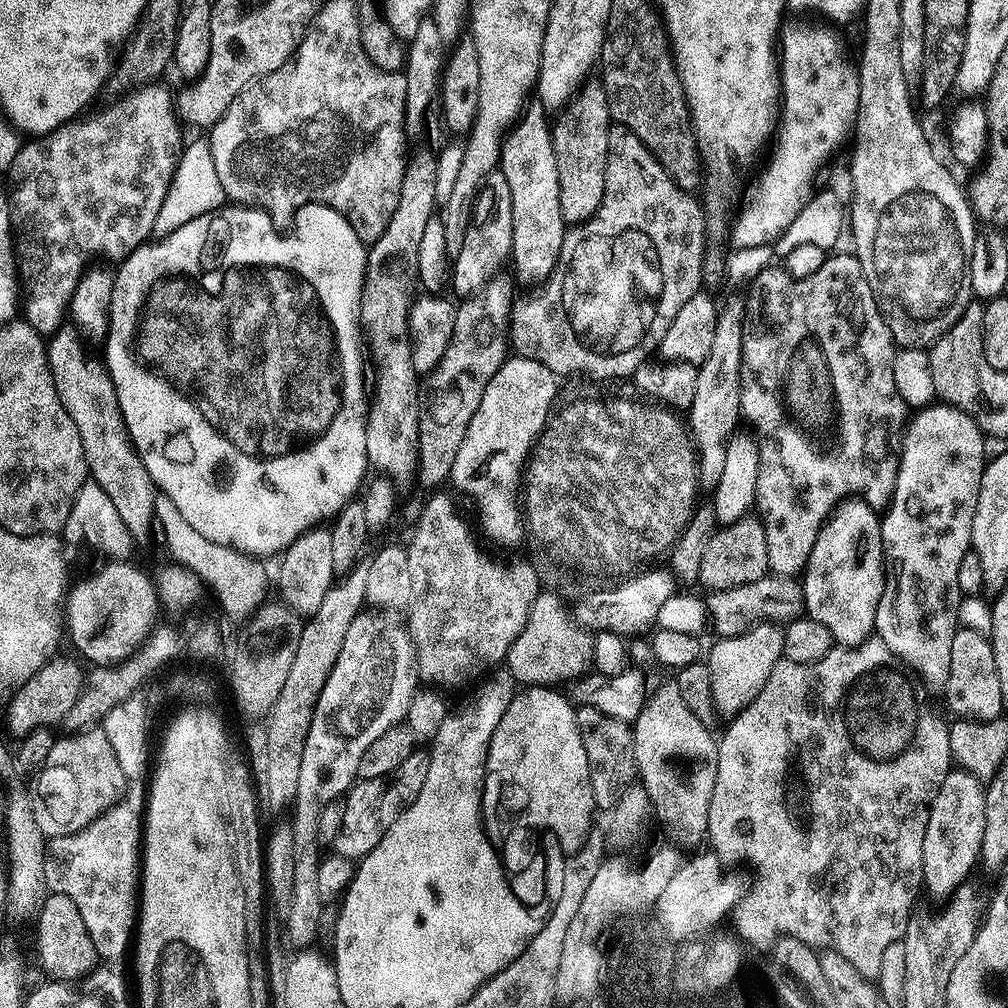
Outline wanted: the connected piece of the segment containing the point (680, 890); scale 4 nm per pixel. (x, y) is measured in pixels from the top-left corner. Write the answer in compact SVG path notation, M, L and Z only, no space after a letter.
M705 851L705 856L688 859L674 874L662 896L654 905L658 916L659 927L668 934L673 941L681 942L689 938L696 938L704 933L704 926L712 924L717 917L729 914L741 903L744 896L744 880L739 871L726 870L719 856L715 852Z

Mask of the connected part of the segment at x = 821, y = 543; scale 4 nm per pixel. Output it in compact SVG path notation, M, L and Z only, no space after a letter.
M859 498L841 500L823 526L818 538L810 550L808 564L802 573L804 589L804 612L807 619L822 622L826 630L830 630L833 641L845 648L852 648L873 635L878 614L878 602L884 589L884 547L882 546L882 530L880 516L874 509Z

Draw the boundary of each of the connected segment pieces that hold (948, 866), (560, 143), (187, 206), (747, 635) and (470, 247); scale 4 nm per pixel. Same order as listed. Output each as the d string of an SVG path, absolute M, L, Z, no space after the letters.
M963 770L948 773L930 806L930 822L926 822L926 842L922 844L924 863L923 887L939 898L951 896L952 891L972 872L981 859L982 834L986 830L985 785Z
M590 78L581 85L580 91L557 113L557 120L551 125L554 158L558 162L558 202L562 206L565 225L584 224L600 209L602 194L606 190L606 162L608 161L609 134L612 119L609 114L609 100L603 81Z
M207 139L185 143L170 188L166 190L166 199L158 210L158 218L154 218L154 233L157 237L174 234L174 230L186 226L186 222L194 222L194 218L203 216L209 217L213 212L225 207L225 204L222 182L218 182L218 170L214 170L214 154Z
M779 623L756 624L737 636L725 636L715 641L712 649L707 649L706 663L710 670L710 682L714 693L714 703L719 713L731 718L750 702L766 686L770 670L784 654L784 628Z
M495 170L485 178L472 201L471 216L463 239L462 251L460 251L458 258L451 261L450 264L450 288L453 288L460 296L472 296L475 292L477 294L483 293L491 285L488 283L499 274L500 267L509 263L511 254L512 207L510 206L510 186L506 183L506 178L500 171Z

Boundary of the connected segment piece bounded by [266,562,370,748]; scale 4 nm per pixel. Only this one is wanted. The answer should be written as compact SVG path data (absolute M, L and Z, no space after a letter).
M368 562L356 564L343 579L326 590L322 606L318 606L316 613L303 621L298 638L298 654L294 654L294 662L290 666L290 678L286 678L282 694L278 694L278 702L274 702L266 720L268 729L272 731L272 744L296 744L296 748L300 748L300 744L306 746L306 734L310 730L318 694L322 694L322 686L326 686L326 678L330 678L334 662L338 662L338 650L342 650L342 641L346 638L346 630L350 630L350 622L354 622L358 613L365 611L369 579Z

